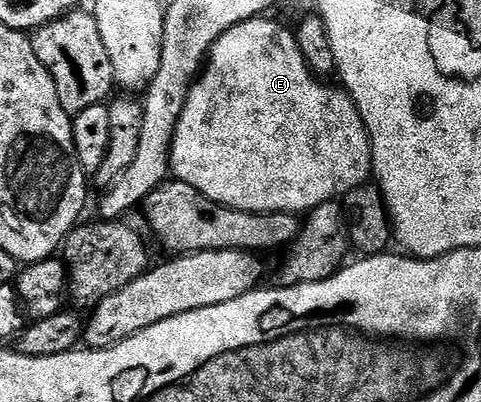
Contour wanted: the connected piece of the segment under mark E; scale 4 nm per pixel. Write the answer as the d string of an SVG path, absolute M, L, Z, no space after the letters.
M260 16L253 20L245 20L229 32L225 32L211 45L211 52L205 59L205 65L192 85L187 103L184 106L183 116L179 121L175 144L173 147L173 161L171 174L178 181L197 188L219 206L228 206L230 210L244 210L250 214L294 214L306 215L317 209L321 204L342 199L353 190L358 190L372 177L373 163L371 160L371 137L361 120L361 112L357 112L357 104L347 94L347 91L338 85L326 86L326 81L320 80L302 55L296 35L279 22L274 22L271 16Z

